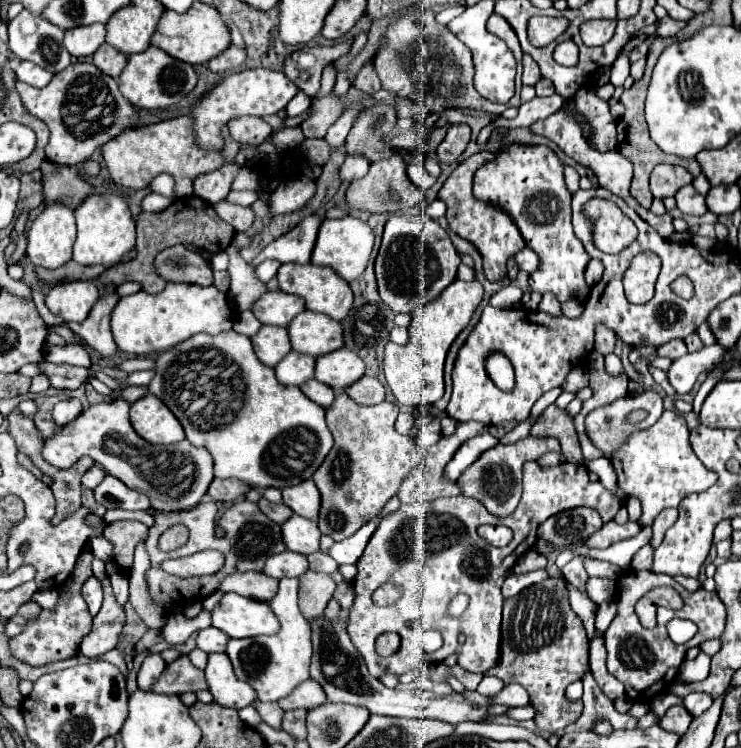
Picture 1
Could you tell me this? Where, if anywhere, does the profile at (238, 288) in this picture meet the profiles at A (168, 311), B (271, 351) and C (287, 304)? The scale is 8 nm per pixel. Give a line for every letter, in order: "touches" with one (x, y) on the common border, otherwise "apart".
A: touches (231, 303)
B: apart
C: touches (257, 299)

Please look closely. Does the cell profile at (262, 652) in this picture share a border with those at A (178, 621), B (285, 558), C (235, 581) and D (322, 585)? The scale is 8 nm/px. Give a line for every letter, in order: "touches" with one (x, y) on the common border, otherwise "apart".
A: apart
B: touches (288, 578)
C: touches (276, 592)
D: touches (298, 603)

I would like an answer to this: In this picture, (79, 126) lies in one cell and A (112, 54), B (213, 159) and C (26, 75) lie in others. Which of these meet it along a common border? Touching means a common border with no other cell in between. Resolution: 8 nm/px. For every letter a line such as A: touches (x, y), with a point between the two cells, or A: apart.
A: touches (103, 71)
B: touches (117, 135)
C: touches (33, 85)

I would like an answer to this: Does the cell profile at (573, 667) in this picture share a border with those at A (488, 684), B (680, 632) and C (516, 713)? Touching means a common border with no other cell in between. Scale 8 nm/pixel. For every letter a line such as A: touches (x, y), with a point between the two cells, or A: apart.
A: touches (496, 677)
B: apart
C: touches (535, 710)

